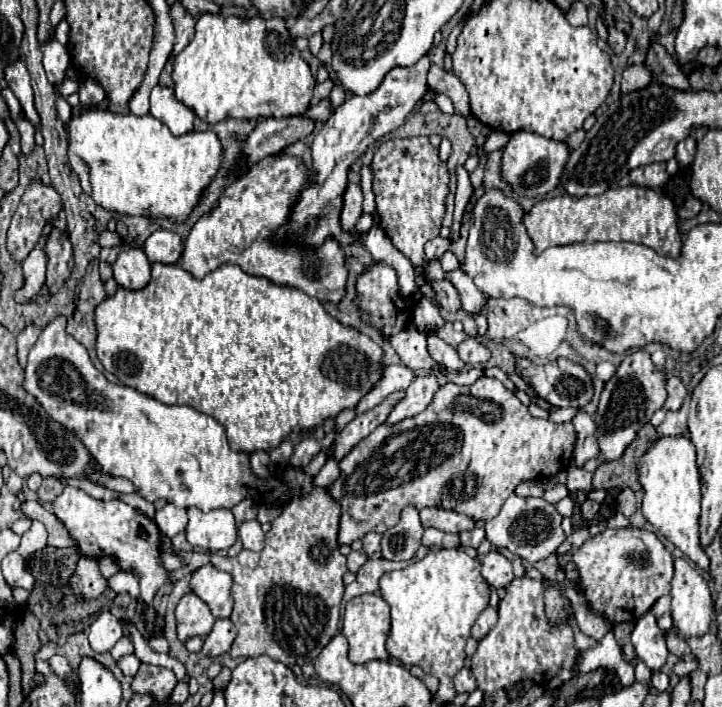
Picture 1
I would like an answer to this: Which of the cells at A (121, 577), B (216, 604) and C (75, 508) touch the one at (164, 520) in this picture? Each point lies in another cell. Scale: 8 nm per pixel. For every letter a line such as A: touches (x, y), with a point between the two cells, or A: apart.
A: apart
B: apart
C: touches (156, 524)

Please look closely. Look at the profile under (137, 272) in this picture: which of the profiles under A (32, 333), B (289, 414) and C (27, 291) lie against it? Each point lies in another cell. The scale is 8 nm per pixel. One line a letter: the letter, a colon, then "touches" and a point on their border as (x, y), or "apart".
A: apart
B: touches (138, 288)
C: apart

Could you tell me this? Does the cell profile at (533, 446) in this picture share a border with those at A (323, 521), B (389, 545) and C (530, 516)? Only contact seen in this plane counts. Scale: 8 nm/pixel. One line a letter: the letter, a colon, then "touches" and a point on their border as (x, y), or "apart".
A: touches (339, 517)
B: touches (399, 516)
C: touches (500, 507)

